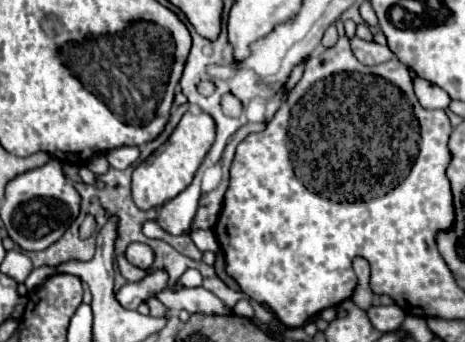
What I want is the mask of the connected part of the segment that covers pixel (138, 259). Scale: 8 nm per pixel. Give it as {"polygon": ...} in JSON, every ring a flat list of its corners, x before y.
{"polygon":[[133,242,133,244,129,244,127,250,125,250,125,258,127,258,131,264,147,270,147,268,151,266,151,262,153,262,153,250,151,250,147,244]]}

